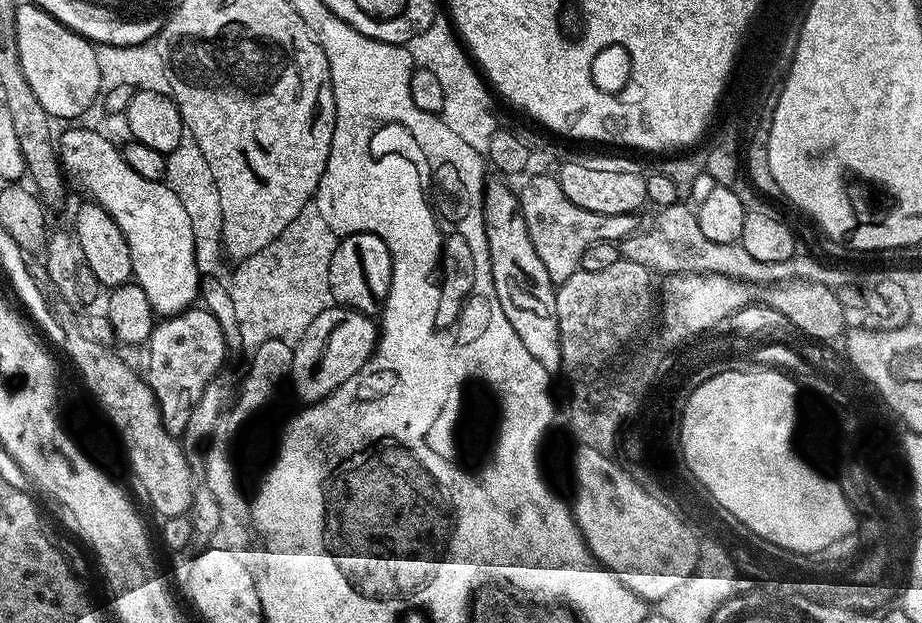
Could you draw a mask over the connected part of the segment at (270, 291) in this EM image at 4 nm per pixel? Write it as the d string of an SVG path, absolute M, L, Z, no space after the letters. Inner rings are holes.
M315 201L307 203L302 208L301 213L298 214L297 218L294 218L290 222L289 226L286 226L286 230L278 236L278 238L270 244L270 246L263 249L258 255L251 256L243 265L244 270L238 273L234 282L230 288L230 300L232 302L232 310L234 312L234 318L237 321L238 334L244 347L248 348L247 351L253 352L258 346L264 342L272 340L287 340L289 342L295 341L300 338L302 334L306 332L307 327L310 326L311 322L314 322L318 318L319 314L322 314L326 309L333 307L335 300L333 298L333 292L330 290L330 261L334 256L334 250L337 249L340 238L336 235L336 232L330 230L330 226L326 225L326 222L322 219L322 214L319 213Z

